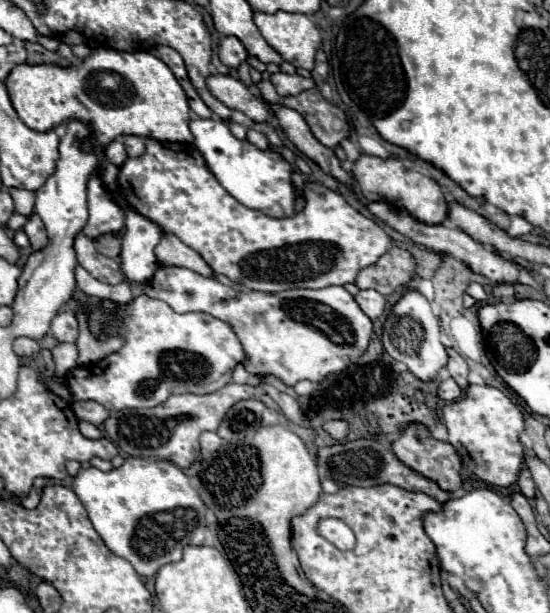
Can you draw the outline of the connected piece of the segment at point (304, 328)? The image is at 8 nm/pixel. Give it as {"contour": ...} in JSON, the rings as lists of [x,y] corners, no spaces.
{"contour":[[[160,266],[144,292],[150,298],[164,300],[180,314],[206,312],[230,324],[246,352],[244,368],[250,374],[276,376],[286,386],[294,386],[304,378],[320,382],[328,374],[342,372],[366,352],[374,330],[372,320],[342,286],[322,290],[290,288],[278,294],[238,292],[188,268]]]}

